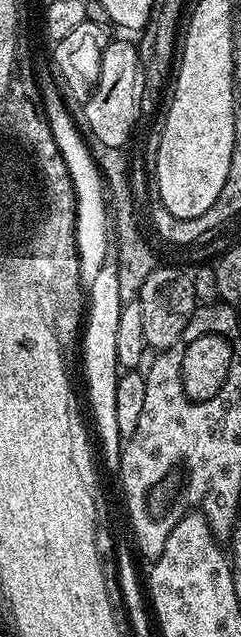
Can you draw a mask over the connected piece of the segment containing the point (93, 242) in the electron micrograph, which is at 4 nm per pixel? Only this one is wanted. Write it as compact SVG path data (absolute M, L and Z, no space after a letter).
M46 85L42 90L43 110L47 116L48 126L51 127L56 146L59 148L60 156L68 168L69 178L72 182L72 189L75 191L76 202L76 248L79 251L80 278L84 285L94 284L97 274L101 274L105 258L109 255L109 196L105 191L103 175L99 173L99 168L95 164L95 157L91 154L88 141L83 141L83 136L79 133L79 128L75 125L75 120L71 117L71 112L67 109L67 104L63 101L64 93L56 85Z

